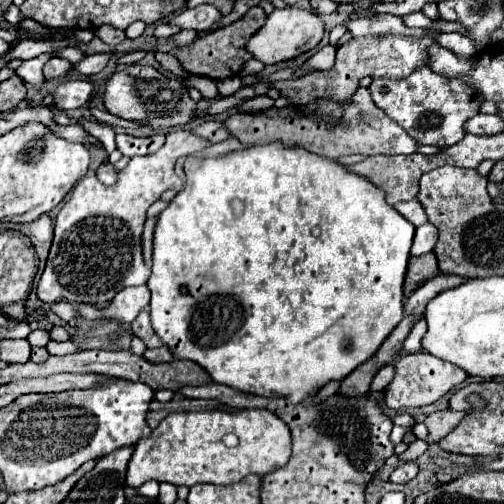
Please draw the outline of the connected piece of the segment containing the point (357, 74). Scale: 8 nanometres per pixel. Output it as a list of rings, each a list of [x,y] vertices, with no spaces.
[[[380,34],[380,36],[364,36],[352,38],[336,52],[336,64],[330,70],[312,72],[298,80],[278,80],[270,82],[270,88],[276,88],[280,96],[288,100],[292,106],[306,106],[318,98],[328,98],[332,102],[348,102],[358,90],[358,82],[364,76],[370,78],[406,78],[416,68],[426,66],[428,62],[428,46],[434,44],[434,38],[410,38],[410,36],[396,36],[396,34]]]

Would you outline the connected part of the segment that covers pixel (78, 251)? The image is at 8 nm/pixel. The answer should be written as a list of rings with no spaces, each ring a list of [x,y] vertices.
[[[170,130],[166,134],[166,144],[148,156],[136,156],[130,160],[130,164],[118,174],[118,182],[114,186],[104,186],[98,182],[96,176],[82,178],[70,200],[62,206],[62,210],[56,216],[56,232],[54,242],[50,248],[50,256],[46,262],[46,270],[38,282],[38,298],[42,302],[60,302],[58,298],[64,298],[66,302],[110,302],[120,290],[126,286],[138,286],[144,284],[150,276],[150,268],[142,260],[142,230],[146,220],[146,210],[160,200],[162,192],[166,190],[182,190],[182,180],[174,174],[174,162],[184,154],[194,154],[202,148],[210,146],[210,140],[200,138],[192,134],[190,130]]]

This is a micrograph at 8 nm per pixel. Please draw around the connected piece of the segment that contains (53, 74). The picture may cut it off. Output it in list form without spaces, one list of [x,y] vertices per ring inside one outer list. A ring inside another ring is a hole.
[[[53,57],[44,64],[43,75],[46,80],[56,80],[56,78],[62,78],[70,72],[72,64],[64,58]]]

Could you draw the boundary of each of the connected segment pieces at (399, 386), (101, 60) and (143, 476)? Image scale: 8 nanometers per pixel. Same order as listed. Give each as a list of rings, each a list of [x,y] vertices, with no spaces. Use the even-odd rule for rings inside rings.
[[[414,352],[414,354],[402,354],[394,362],[396,374],[392,382],[382,392],[382,402],[390,410],[402,410],[402,408],[414,408],[414,406],[426,406],[442,398],[446,392],[450,392],[454,386],[462,384],[466,380],[466,372],[460,370],[454,364],[448,364],[444,360],[438,360],[426,352]]]
[[[94,54],[94,56],[84,56],[84,60],[82,60],[80,64],[74,66],[74,70],[78,70],[80,74],[86,74],[86,76],[98,74],[102,68],[106,68],[110,56],[112,56],[112,54]]]
[[[268,410],[172,412],[150,438],[136,444],[128,462],[126,484],[138,488],[148,480],[158,480],[188,488],[194,484],[228,486],[240,482],[248,474],[264,476],[278,470],[288,462],[290,454],[290,430]]]

